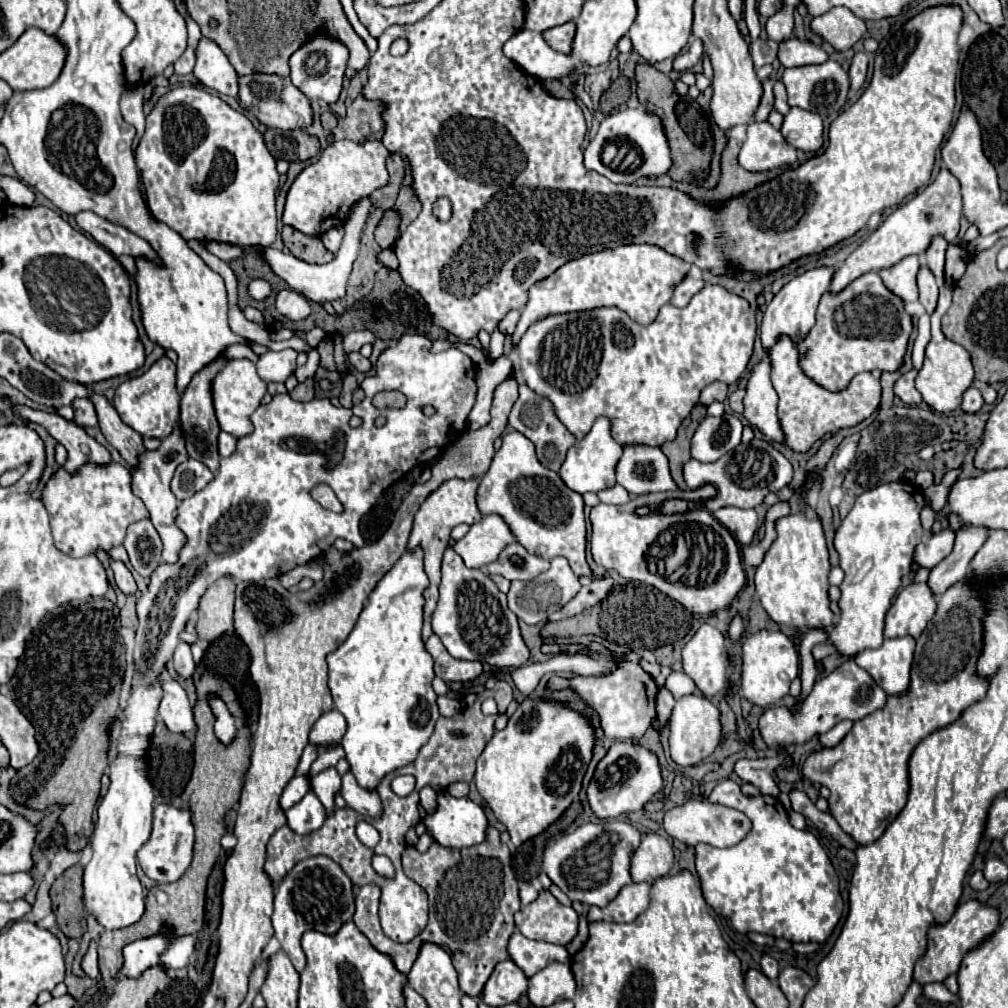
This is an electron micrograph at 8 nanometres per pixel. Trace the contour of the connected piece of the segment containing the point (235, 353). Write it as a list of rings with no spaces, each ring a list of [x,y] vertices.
[[[234,344],[234,346],[226,348],[226,350],[224,350],[224,356],[228,356],[230,360],[234,360],[234,358],[250,358],[252,362],[258,360],[258,354],[254,354],[252,348],[248,348],[248,346],[244,346],[244,344]]]

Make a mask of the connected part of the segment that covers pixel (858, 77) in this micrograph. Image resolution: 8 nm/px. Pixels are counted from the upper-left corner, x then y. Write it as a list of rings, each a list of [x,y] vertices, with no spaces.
[[[858,52],[854,56],[848,74],[850,74],[850,86],[852,86],[852,90],[860,90],[862,84],[866,82],[866,74],[868,74],[868,56],[864,52]]]

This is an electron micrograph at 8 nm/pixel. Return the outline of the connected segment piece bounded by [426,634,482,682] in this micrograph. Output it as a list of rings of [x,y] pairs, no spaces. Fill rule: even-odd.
[[[432,634],[426,642],[426,650],[434,658],[434,672],[444,682],[472,682],[482,674],[480,662],[468,662],[468,660],[456,660],[452,658],[440,638]]]

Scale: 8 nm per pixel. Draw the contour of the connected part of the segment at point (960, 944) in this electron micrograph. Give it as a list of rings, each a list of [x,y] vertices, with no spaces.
[[[976,900],[964,902],[956,908],[956,914],[950,918],[948,924],[930,928],[928,936],[928,950],[922,956],[922,960],[916,962],[914,966],[914,980],[920,984],[930,984],[930,982],[944,982],[950,974],[956,974],[960,968],[962,958],[984,944],[998,928],[998,910],[978,904]]]

